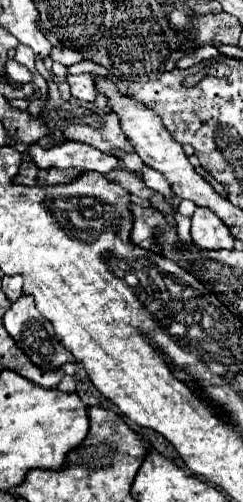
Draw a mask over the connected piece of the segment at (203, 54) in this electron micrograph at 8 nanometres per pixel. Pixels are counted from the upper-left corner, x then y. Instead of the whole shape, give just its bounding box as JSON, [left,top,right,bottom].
[177,45,220,69]

